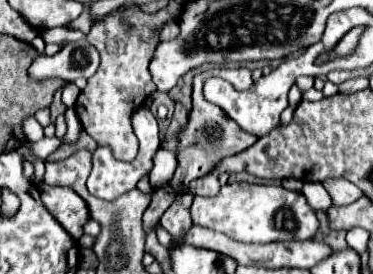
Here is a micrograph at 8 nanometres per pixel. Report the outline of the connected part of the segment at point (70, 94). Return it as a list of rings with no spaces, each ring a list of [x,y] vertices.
[[[66,82],[64,88],[62,88],[62,102],[70,108],[70,106],[74,106],[78,94],[80,94],[80,90],[76,88],[76,84],[74,82]]]

